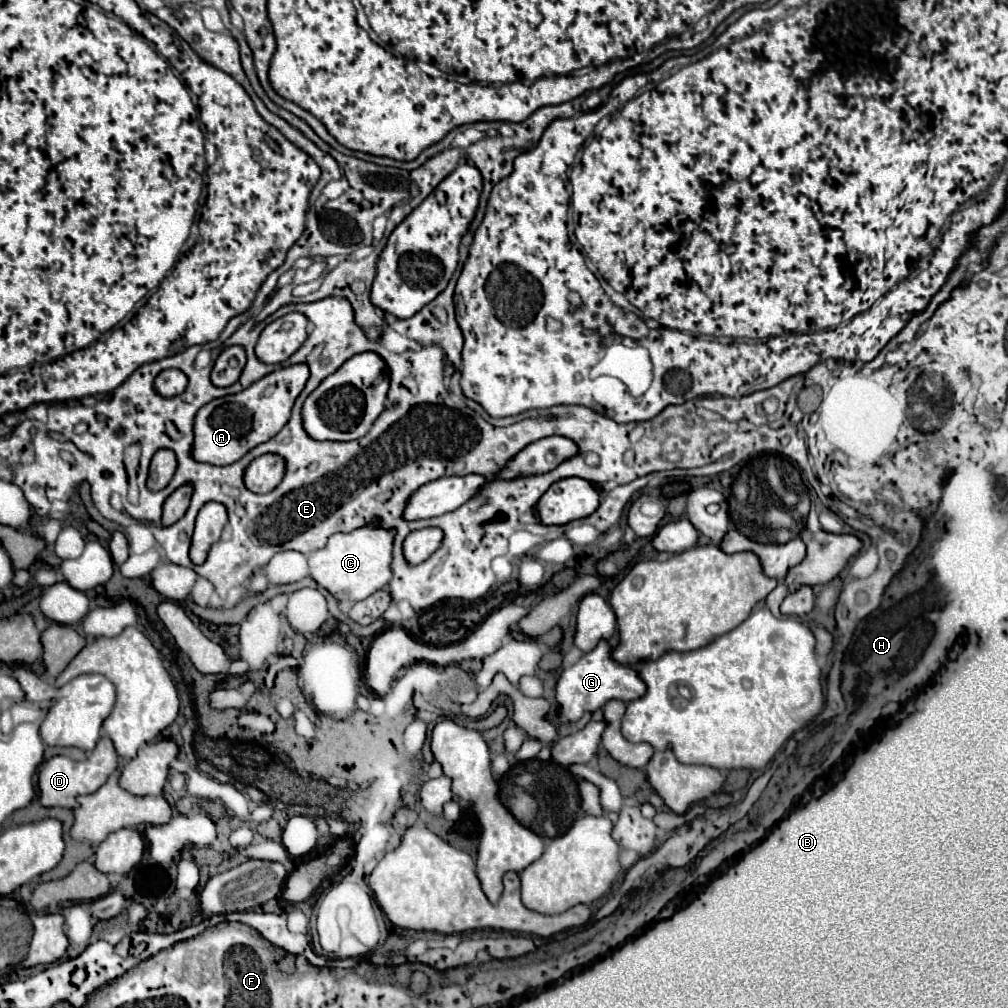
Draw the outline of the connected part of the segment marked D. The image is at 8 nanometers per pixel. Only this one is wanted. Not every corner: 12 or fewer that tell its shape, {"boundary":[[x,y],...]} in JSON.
{"boundary":[[101,737],[91,757],[51,757],[39,767],[39,805],[77,809],[117,769]]}

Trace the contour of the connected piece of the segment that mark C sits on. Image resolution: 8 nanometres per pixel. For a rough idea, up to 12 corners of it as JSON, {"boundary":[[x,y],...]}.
{"boundary":[[397,529],[335,533],[309,573],[337,601],[363,601],[393,577]]}

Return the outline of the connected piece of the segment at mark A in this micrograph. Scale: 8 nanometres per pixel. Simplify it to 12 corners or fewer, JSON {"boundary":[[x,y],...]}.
{"boundary":[[311,373],[265,375],[195,417],[193,457],[231,465],[287,425]]}

